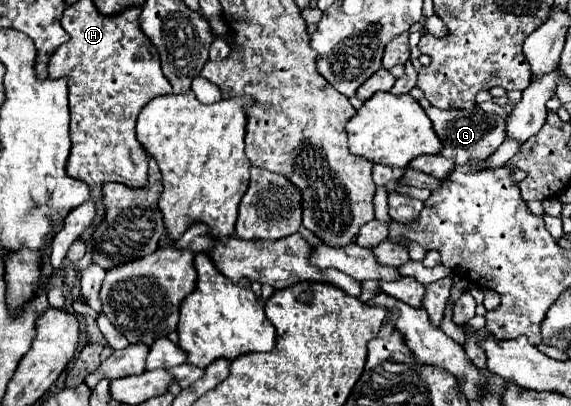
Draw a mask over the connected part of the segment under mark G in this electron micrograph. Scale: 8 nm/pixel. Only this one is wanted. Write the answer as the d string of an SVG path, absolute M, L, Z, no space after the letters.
M429 107L427 117L431 119L433 129L443 143L441 155L445 155L447 159L453 159L455 165L471 161L471 159L487 159L507 137L505 121L497 115L493 115L493 113L485 113L479 107L473 107L473 109L437 109L437 107Z

